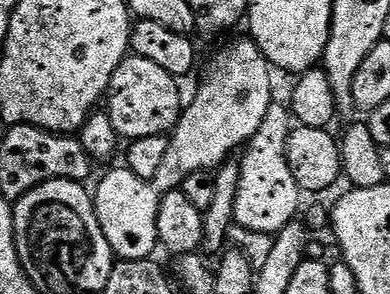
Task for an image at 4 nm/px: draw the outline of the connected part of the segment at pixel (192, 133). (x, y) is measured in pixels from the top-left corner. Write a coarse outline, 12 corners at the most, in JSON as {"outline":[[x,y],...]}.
{"outline":[[250,37],[207,65],[149,180],[110,171],[94,212],[119,260],[159,250],[162,197],[245,148],[272,105]]}

